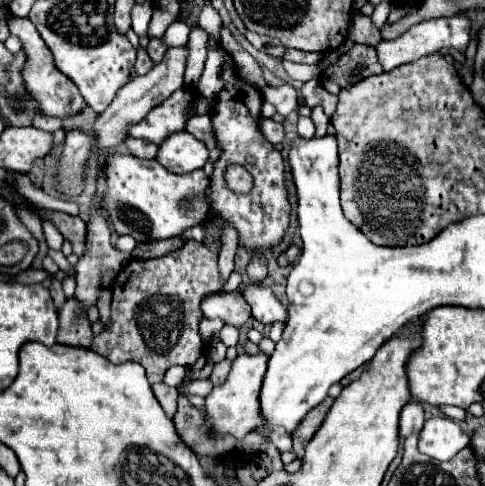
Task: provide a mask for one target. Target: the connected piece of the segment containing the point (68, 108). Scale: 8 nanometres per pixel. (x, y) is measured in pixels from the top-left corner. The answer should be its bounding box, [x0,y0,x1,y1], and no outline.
[7,13,85,117]

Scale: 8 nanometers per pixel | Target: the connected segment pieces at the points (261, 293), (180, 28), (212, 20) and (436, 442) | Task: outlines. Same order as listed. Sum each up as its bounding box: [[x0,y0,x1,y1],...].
[[239,283,287,323],[163,21,191,47],[197,3,223,41],[419,417,469,461]]

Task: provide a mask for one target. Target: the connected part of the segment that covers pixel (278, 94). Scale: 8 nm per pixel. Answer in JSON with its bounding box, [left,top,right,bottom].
[261,83,299,115]

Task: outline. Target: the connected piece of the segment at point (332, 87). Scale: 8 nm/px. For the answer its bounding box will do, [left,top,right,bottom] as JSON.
[321,43,383,95]

